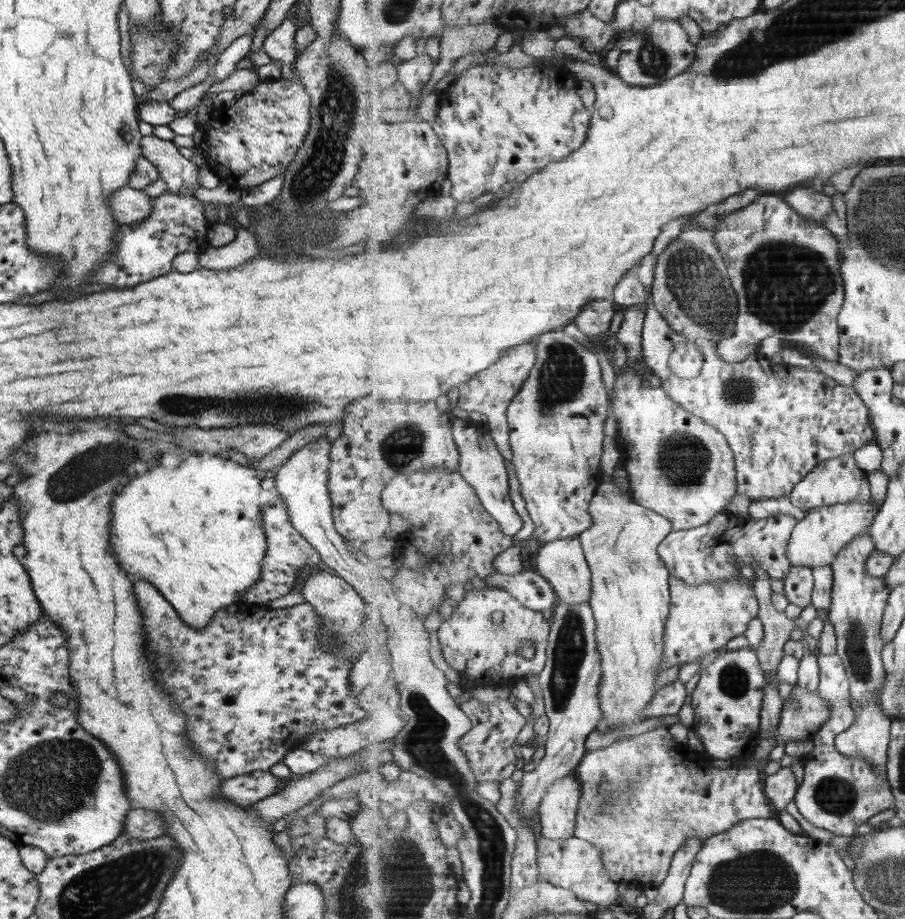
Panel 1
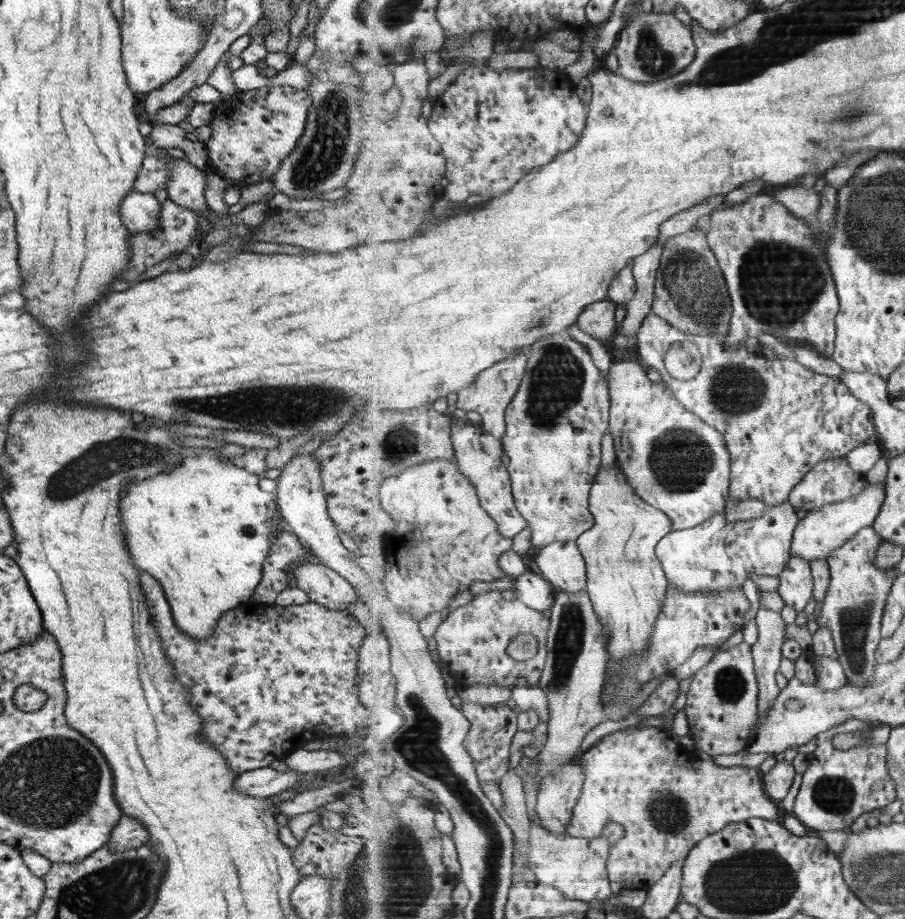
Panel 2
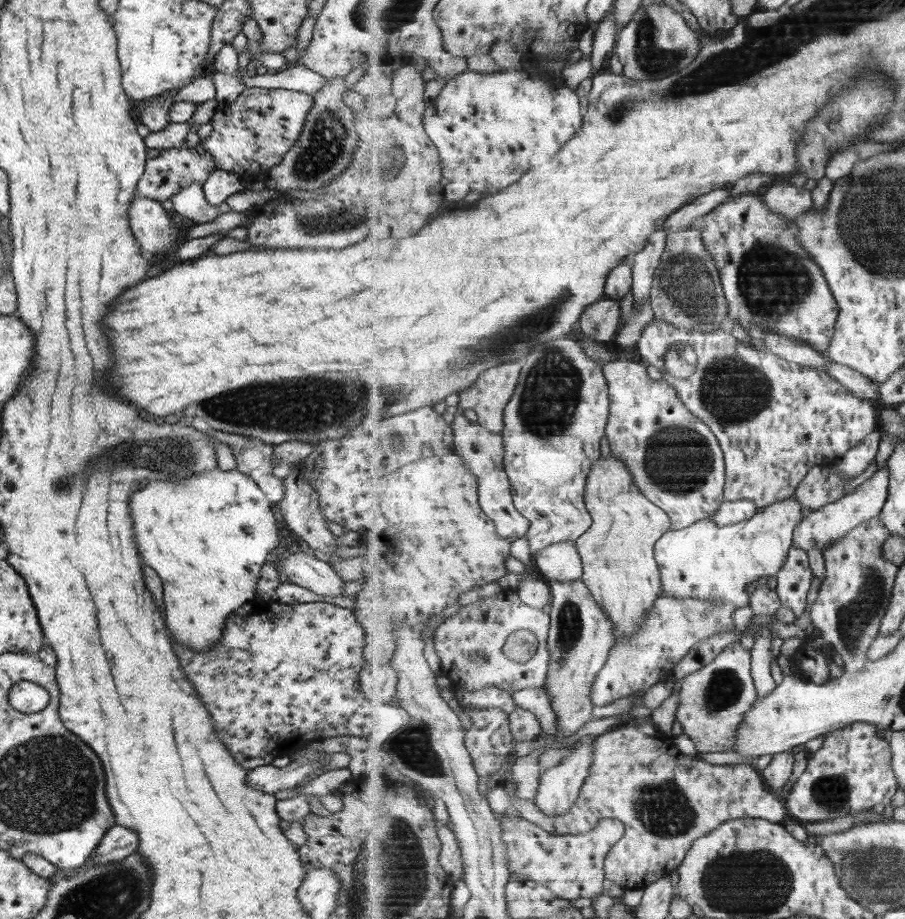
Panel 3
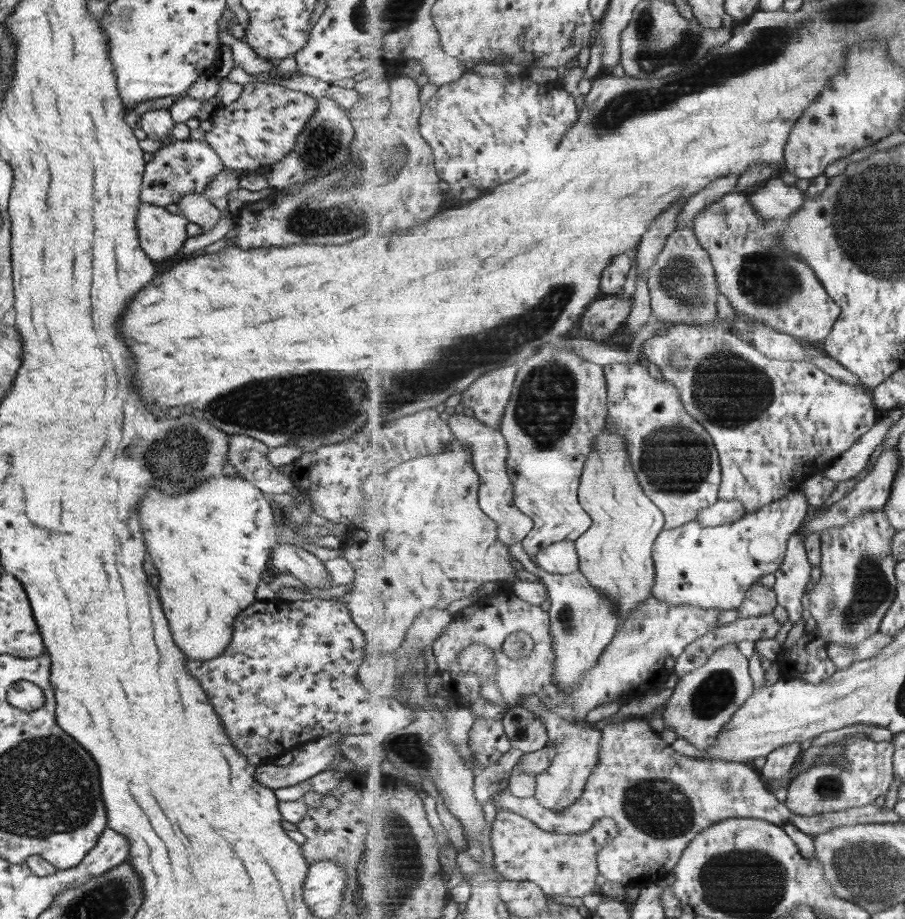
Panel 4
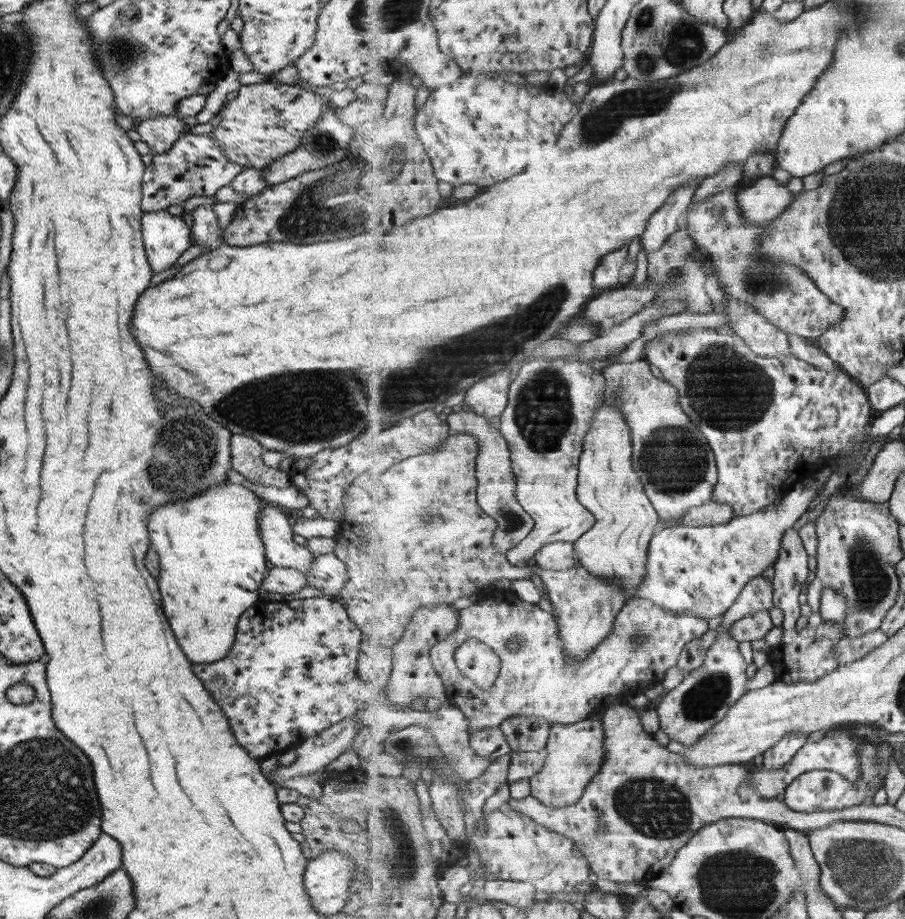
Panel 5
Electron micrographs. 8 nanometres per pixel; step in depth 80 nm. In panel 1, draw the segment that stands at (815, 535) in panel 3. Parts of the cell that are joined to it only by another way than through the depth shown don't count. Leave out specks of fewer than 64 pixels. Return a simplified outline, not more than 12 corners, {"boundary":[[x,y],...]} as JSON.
{"boundary":[[881,506],[812,509],[793,529],[792,566],[832,566]]}

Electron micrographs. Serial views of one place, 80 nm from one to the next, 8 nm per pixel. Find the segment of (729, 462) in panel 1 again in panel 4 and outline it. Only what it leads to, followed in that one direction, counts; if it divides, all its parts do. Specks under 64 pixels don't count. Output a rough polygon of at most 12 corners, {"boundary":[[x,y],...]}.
{"boundary":[[643,364],[604,366],[665,529],[719,502],[720,452],[680,391]]}

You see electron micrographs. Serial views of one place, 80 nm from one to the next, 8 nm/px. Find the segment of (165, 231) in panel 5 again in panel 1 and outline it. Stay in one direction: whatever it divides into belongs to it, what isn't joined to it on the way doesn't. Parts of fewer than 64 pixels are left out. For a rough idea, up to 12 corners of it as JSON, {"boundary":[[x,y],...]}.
{"boundary":[[127,185],[108,196],[112,219],[134,225],[150,213],[150,196]]}

